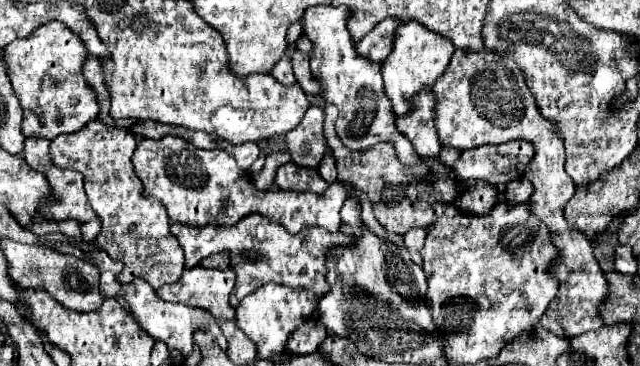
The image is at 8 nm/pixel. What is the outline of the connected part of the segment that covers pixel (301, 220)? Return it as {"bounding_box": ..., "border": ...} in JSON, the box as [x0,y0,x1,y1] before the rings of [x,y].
{"bounding_box":[133,136,347,234],"border":[[[163,136],[163,140],[139,140],[133,154],[133,164],[139,180],[143,182],[143,196],[155,194],[165,206],[173,222],[189,226],[233,226],[249,214],[261,214],[263,218],[281,224],[291,234],[299,234],[303,228],[325,228],[337,232],[341,228],[341,206],[347,200],[343,184],[333,182],[323,194],[311,192],[287,192],[287,190],[257,190],[251,184],[251,176],[241,172],[235,158],[225,150],[199,150],[179,136]]]}

